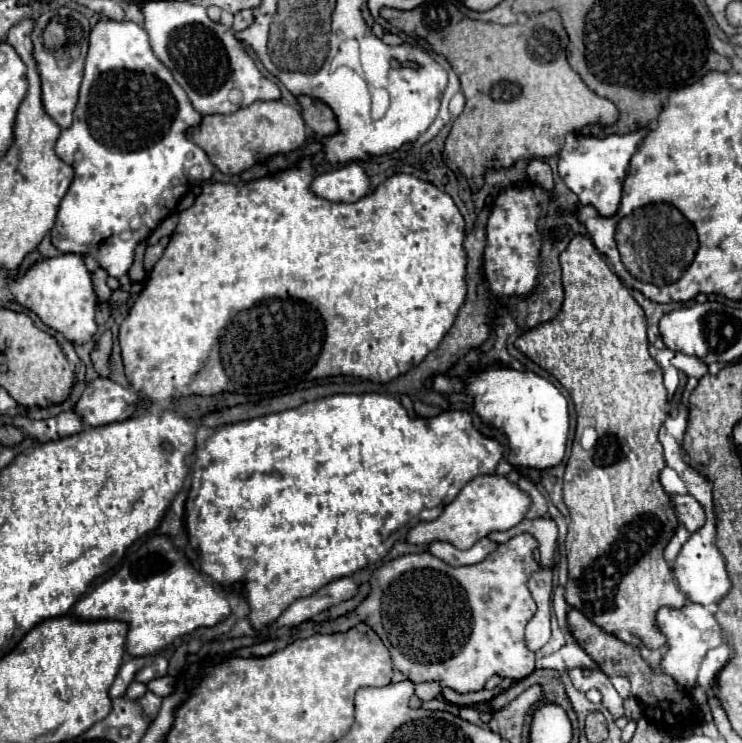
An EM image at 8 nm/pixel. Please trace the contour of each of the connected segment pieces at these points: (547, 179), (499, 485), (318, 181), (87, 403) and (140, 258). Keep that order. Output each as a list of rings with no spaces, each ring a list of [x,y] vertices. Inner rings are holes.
[[[531,160],[527,166],[527,174],[531,180],[535,180],[539,186],[545,186],[547,190],[553,188],[553,176],[551,176],[551,168],[547,162],[539,162],[539,160]]]
[[[495,474],[479,476],[471,480],[453,502],[445,506],[445,510],[441,512],[437,520],[419,522],[417,526],[413,526],[407,532],[405,542],[427,546],[433,540],[443,540],[453,544],[455,548],[471,548],[477,540],[485,538],[493,530],[509,530],[511,526],[519,524],[525,518],[529,504],[531,504],[529,496],[521,492],[517,486],[513,486],[507,478],[501,478]]]
[[[353,162],[339,170],[319,174],[311,182],[311,192],[329,202],[357,202],[369,192],[369,180],[363,168]]]
[[[95,378],[87,384],[79,398],[75,412],[87,426],[103,426],[131,418],[137,410],[139,394],[131,388],[123,388],[109,378]]]
[[[141,242],[135,248],[135,260],[133,260],[133,266],[129,268],[129,278],[131,278],[131,282],[133,284],[139,284],[139,282],[143,282],[145,278],[147,278],[147,272],[145,272],[144,266],[144,253],[146,249],[146,243]]]

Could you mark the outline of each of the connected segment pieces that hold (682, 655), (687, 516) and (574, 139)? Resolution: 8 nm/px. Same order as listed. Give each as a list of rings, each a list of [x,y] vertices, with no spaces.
[[[693,602],[685,604],[683,608],[661,608],[657,612],[657,626],[667,636],[667,654],[661,660],[661,670],[665,674],[671,674],[679,682],[679,686],[683,686],[689,692],[697,682],[699,664],[703,662],[705,654],[711,648],[717,648],[719,644],[723,644],[721,626],[715,620],[711,610]]]
[[[671,496],[671,502],[689,532],[697,532],[705,524],[705,510],[693,496]]]
[[[637,128],[635,132],[623,136],[613,134],[607,138],[583,136],[579,132],[567,134],[563,150],[559,152],[559,176],[579,196],[581,204],[593,204],[601,216],[613,216],[621,202],[619,186],[625,180],[629,160],[647,134],[647,128]]]

